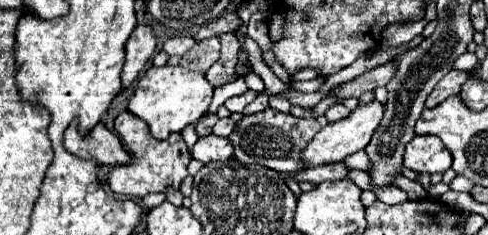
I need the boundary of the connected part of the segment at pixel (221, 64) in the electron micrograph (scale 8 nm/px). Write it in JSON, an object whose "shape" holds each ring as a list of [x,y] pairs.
{"shape":[[[223,33],[223,35],[219,35],[219,39],[221,39],[221,57],[205,73],[211,87],[221,87],[221,85],[237,79],[235,67],[239,63],[239,41],[237,41],[235,33]]]}

